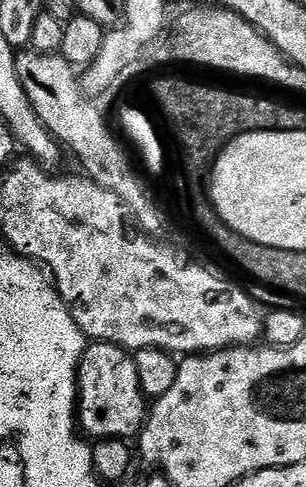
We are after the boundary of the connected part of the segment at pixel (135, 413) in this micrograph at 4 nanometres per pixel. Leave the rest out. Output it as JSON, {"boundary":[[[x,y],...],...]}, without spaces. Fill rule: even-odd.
{"boundary":[[[108,341],[88,344],[79,364],[78,428],[91,439],[135,439],[148,416],[149,399],[143,393],[134,356]]]}

